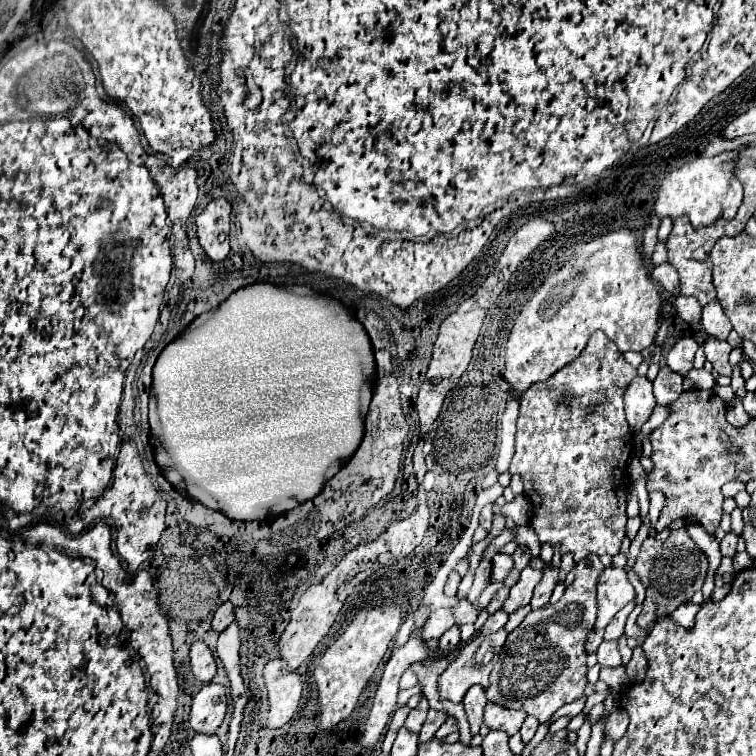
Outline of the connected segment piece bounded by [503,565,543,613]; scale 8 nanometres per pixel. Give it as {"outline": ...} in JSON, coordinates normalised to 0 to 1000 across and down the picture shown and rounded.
{"outline":[[[697,747],[697,750],[689,755],[687,769],[676,776],[676,784],[673,784],[673,790],[668,792],[665,806],[668,806],[671,811],[679,811],[679,808],[684,808],[687,803],[700,800],[700,792],[702,792],[702,787],[705,787],[708,774],[716,769],[716,761],[718,761],[718,755],[705,753],[705,750]]]}

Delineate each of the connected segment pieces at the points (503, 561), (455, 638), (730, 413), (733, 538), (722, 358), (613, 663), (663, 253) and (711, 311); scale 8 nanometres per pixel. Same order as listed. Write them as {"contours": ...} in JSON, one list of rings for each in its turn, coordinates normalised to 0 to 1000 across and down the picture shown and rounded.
{"contours":[[[[657,731],[657,734],[652,737],[652,761],[649,761],[649,766],[652,766],[652,769],[665,769],[665,766],[671,763],[671,758],[676,755],[676,750],[679,750],[676,734]]],[[[599,827],[594,835],[589,835],[586,837],[586,843],[581,845],[581,858],[586,858],[586,861],[594,861],[594,858],[599,858],[604,851],[607,851],[607,827]]],[[[970,528],[964,533],[964,538],[962,538],[962,557],[964,557],[964,562],[970,562],[970,565],[985,565],[991,560],[991,554],[993,552],[983,541],[983,533],[978,528]]],[[[964,702],[964,705],[954,713],[954,731],[970,737],[970,734],[975,731],[975,716],[978,716],[978,708],[972,708],[970,702]]],[[[938,446],[930,456],[935,478],[940,478],[943,488],[951,496],[967,496],[967,483],[964,483],[964,467],[967,467],[967,456],[962,451],[948,451],[943,446]]],[[[798,848],[790,858],[790,874],[795,882],[819,882],[821,864],[816,858],[816,848]]],[[[870,320],[861,340],[864,352],[882,347],[884,332],[880,320]]],[[[940,398],[938,403],[930,406],[927,430],[938,444],[948,448],[962,448],[968,437],[964,422],[948,398]]]]}

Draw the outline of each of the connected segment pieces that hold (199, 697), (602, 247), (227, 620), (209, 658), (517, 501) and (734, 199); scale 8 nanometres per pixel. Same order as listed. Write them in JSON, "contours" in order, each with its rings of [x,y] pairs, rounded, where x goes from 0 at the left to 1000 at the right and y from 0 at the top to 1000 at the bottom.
{"contours":[[[[276,903],[255,925],[253,933],[253,964],[263,970],[284,970],[284,964],[298,951],[303,933],[303,914],[295,906]]],[[[819,300],[771,321],[758,340],[729,361],[684,414],[668,454],[665,499],[689,525],[705,507],[726,501],[734,491],[766,472],[782,440],[795,435],[821,467],[856,462],[869,443],[874,388],[851,348],[845,319],[832,300]]],[[[295,798],[287,808],[284,808],[284,816],[282,816],[282,832],[287,837],[292,837],[298,829],[303,829],[306,824],[311,821],[311,803],[308,798]]],[[[261,848],[253,856],[253,888],[266,903],[276,903],[287,890],[282,861],[269,848]]],[[[684,655],[676,665],[668,665],[665,671],[652,671],[655,679],[665,679],[671,684],[676,684],[681,689],[681,694],[697,694],[700,684],[702,684],[702,665],[694,655]]],[[[964,200],[964,202],[954,202],[948,208],[925,208],[917,216],[903,218],[896,226],[888,226],[880,231],[869,263],[866,263],[866,282],[877,290],[877,287],[888,287],[896,290],[901,284],[909,284],[914,290],[914,298],[919,303],[925,303],[927,298],[943,298],[951,287],[954,290],[970,290],[975,284],[975,276],[980,271],[983,263],[983,247],[978,242],[978,237],[970,231],[972,226],[972,210],[975,210],[978,200]]]]}

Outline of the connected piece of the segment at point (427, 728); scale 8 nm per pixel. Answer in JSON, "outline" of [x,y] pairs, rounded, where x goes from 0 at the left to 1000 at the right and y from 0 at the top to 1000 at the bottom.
{"outline":[[[567,938],[567,946],[565,946],[565,951],[562,951],[562,956],[560,956],[557,967],[554,967],[554,983],[562,983],[562,980],[573,978],[575,967],[589,956],[589,951],[591,951],[591,946],[589,946],[589,943]]]}

